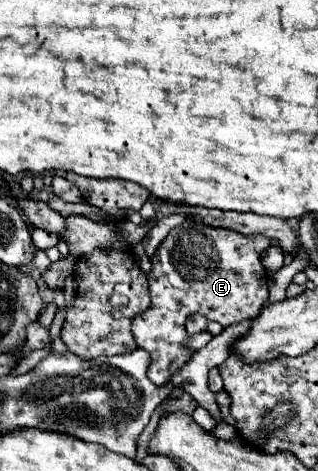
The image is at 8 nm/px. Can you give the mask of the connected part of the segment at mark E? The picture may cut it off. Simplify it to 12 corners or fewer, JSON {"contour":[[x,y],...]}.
{"contour":[[184,223],[152,255],[132,333],[162,387],[190,359],[184,321],[260,313],[264,235]]}

